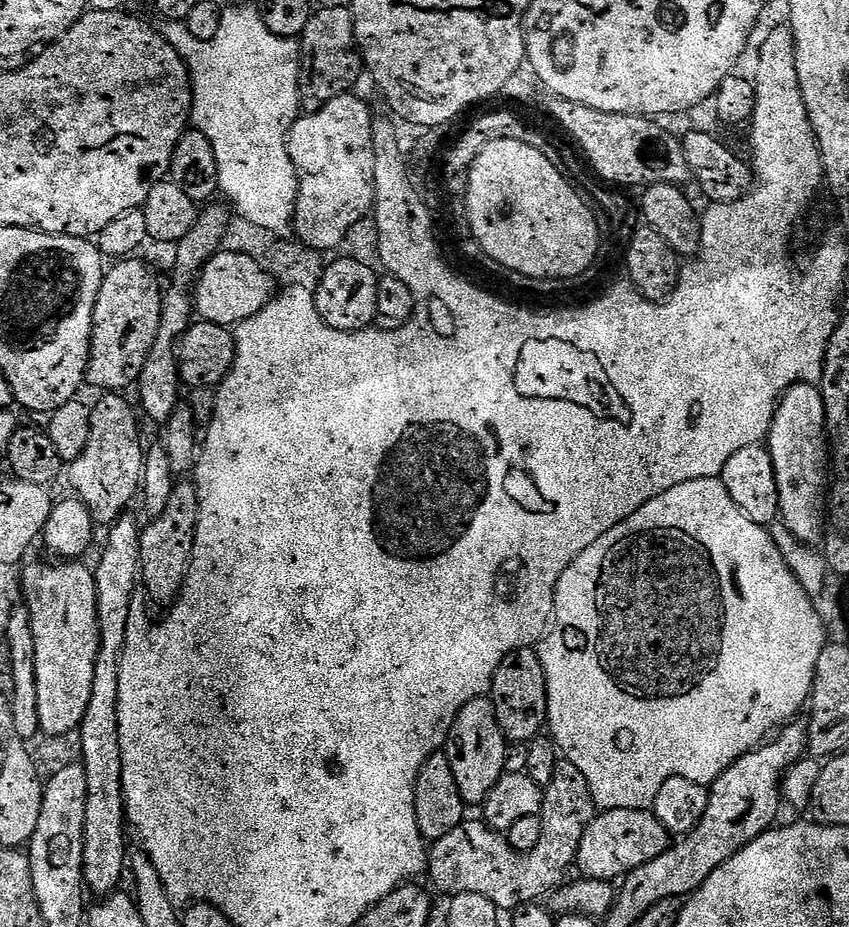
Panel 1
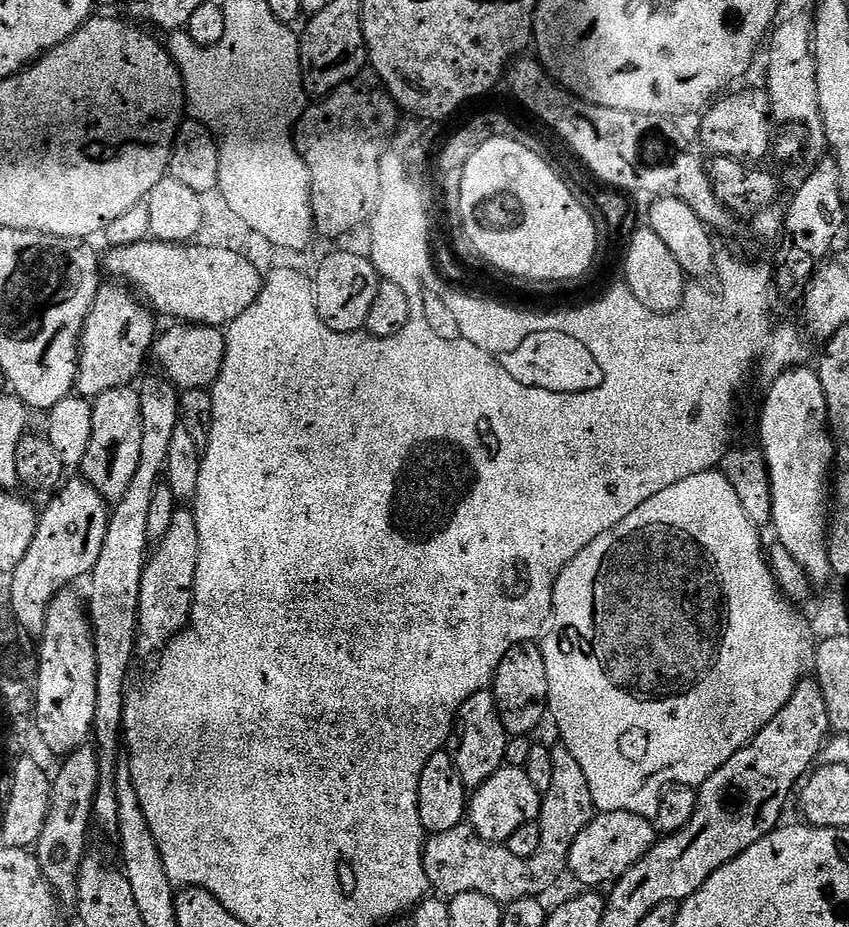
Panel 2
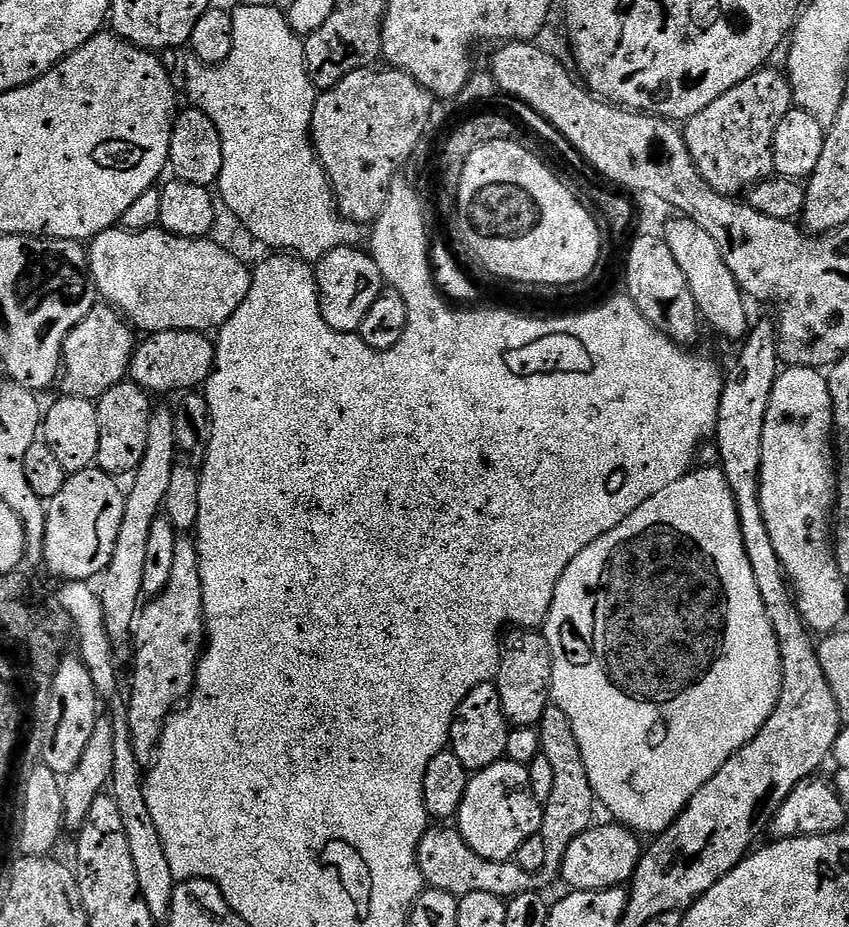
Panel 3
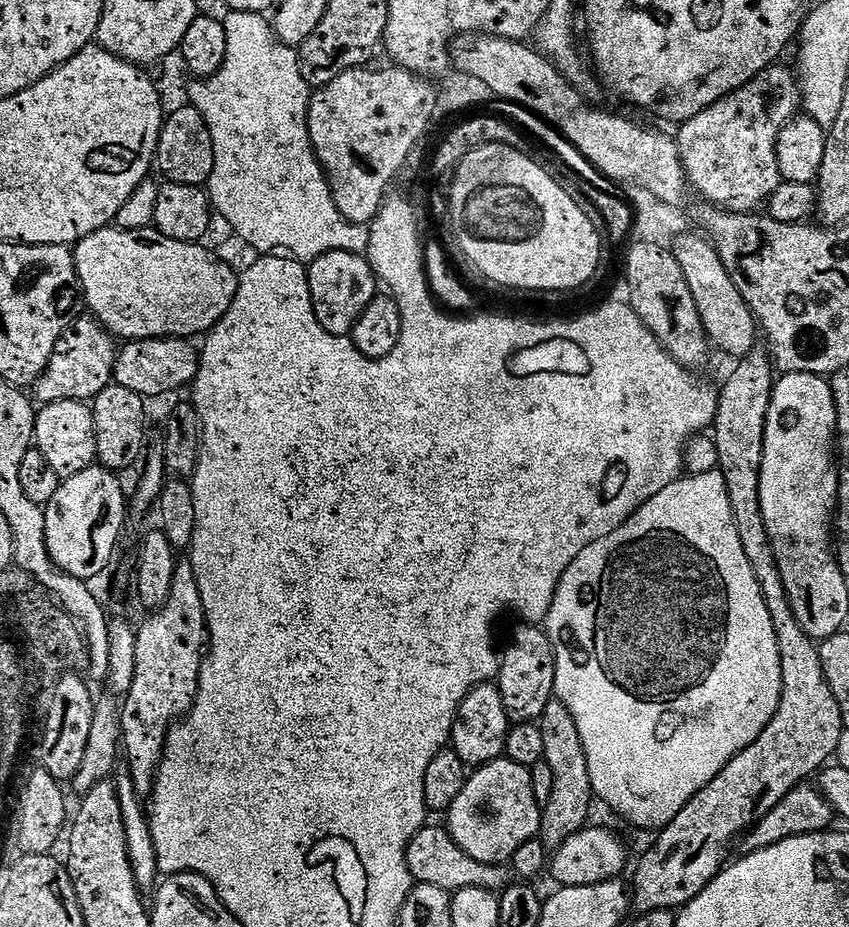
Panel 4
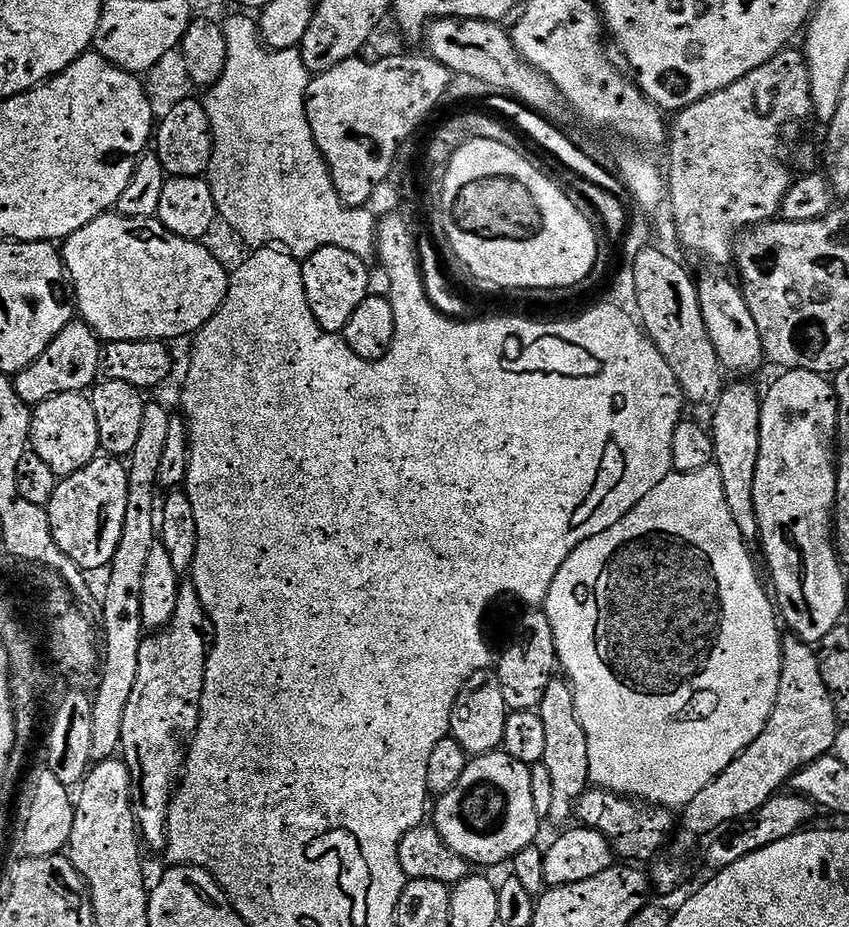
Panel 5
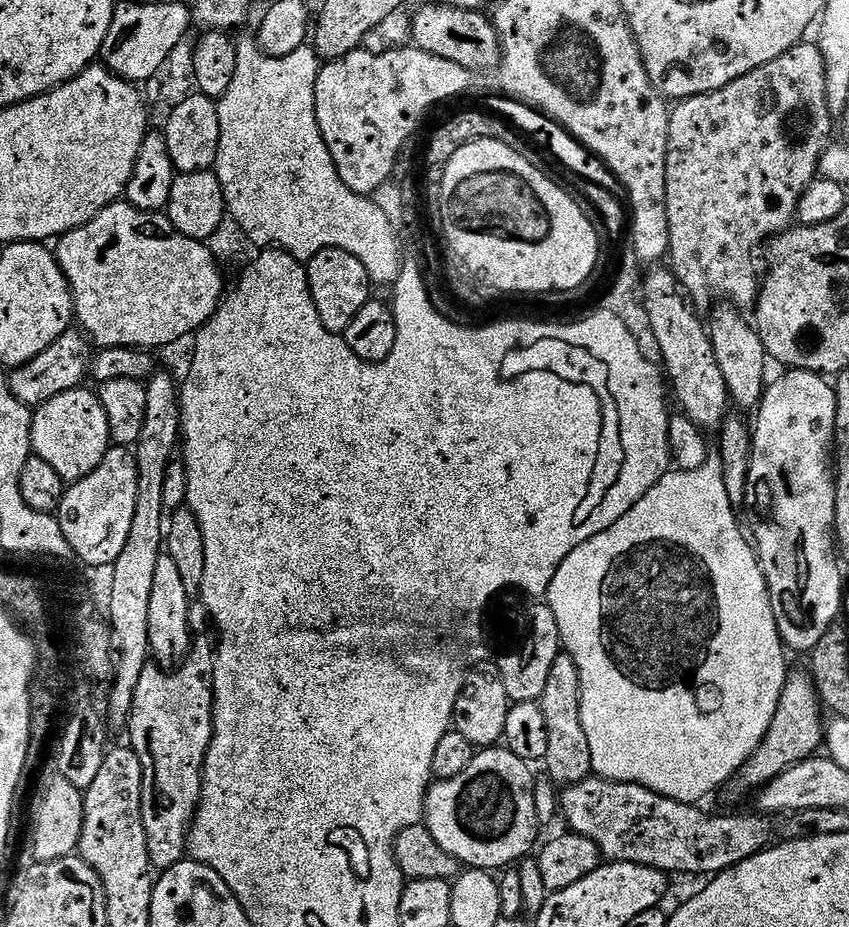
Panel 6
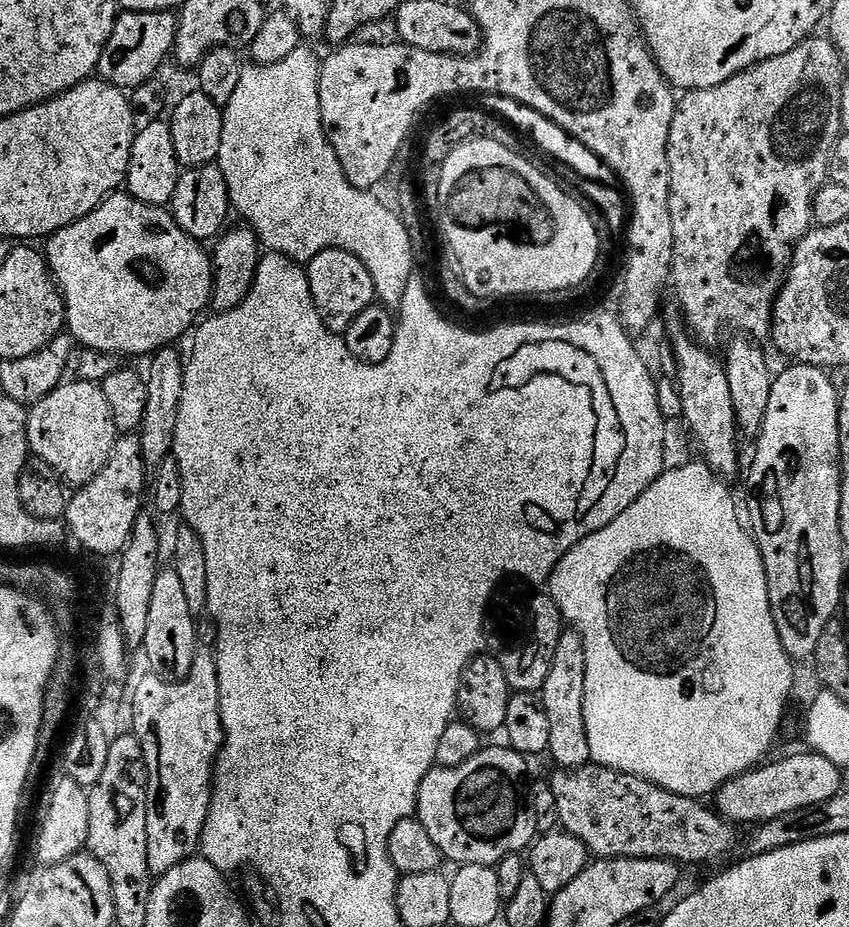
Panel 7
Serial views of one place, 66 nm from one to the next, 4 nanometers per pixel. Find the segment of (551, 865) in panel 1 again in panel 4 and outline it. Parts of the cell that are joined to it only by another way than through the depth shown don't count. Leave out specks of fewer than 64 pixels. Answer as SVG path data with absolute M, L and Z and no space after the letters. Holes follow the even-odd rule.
M552 699L538 721L544 742L543 763L550 766L554 774L554 790L542 808L542 836L549 849L555 850L574 834L578 834L589 823L588 811L594 805L590 786L590 766L586 766L586 750L578 734L578 726L570 710L561 700ZM444 826L421 828L408 847L408 869L412 871L412 878L416 884L442 886L442 890L453 894L463 888L500 890L506 884L503 867L483 864L470 858L470 854L466 854L466 850L462 850L462 846L458 846L458 842L454 842L452 833Z

